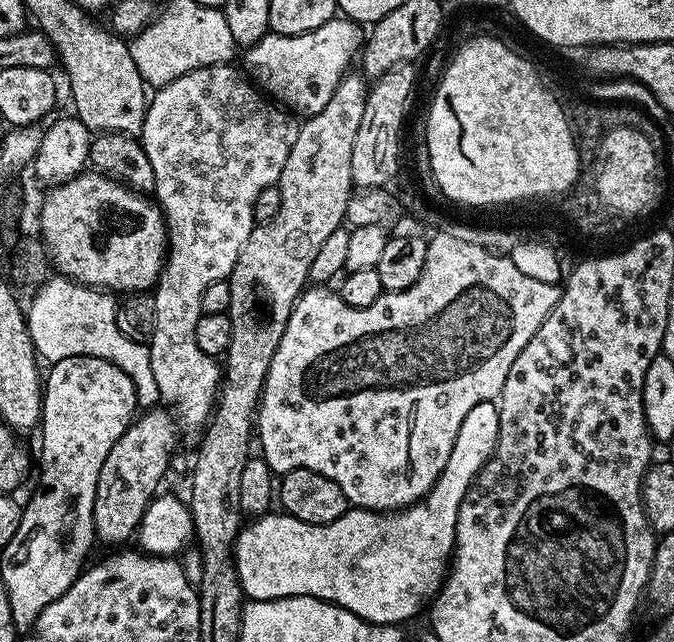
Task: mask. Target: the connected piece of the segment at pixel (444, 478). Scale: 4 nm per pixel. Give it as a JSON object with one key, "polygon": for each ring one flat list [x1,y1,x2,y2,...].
{"polygon":[[490,400,478,402,478,406,474,406,474,410,470,410,470,414,466,414,466,418,458,430,458,438,454,442,454,450,450,450,450,458,446,462,444,472,440,475,440,479,436,481,436,485,429,490,424,499,417,500,415,504,409,504,407,508,398,508,390,512,374,512,371,508,357,508,352,506,349,507,347,512,342,514,342,518,338,518,329,524,307,524,298,518,288,515,288,513,283,510,272,510,265,515,249,519,247,523,241,527,234,545,236,573,240,579,240,588,244,591,245,597,247,597,248,600,281,600,282,598,290,598,291,596,313,596,319,600,336,604,339,608,350,610,350,614,362,618,367,624,403,625,403,620,408,620,411,616,418,615,420,607,422,607,424,603,425,607,425,605,435,597,436,593,440,591,440,585,444,583,447,577,450,561,456,547,458,510,462,506,462,498,466,498,466,490,472,485,472,479,480,473,482,466,486,466,486,462,494,454,496,443,498,442,499,429,499,407]]}

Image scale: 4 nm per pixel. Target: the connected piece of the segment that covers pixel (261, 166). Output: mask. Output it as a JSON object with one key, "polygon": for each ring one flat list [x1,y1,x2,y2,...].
{"polygon":[[215,64,182,74,164,87,155,89,148,101,144,129,139,139,154,170,154,196,168,228,164,268,154,289,156,325,150,351,161,401,171,409,183,427,185,424,188,428,203,429,215,409,222,383,221,365,213,357,202,354,202,350,198,350,198,342,194,342,194,326,198,326,198,318,202,314,202,290,210,286,212,280,231,276,238,262,240,245,250,238,257,225,254,206,258,202,258,194,279,181,299,129,295,115,266,98,265,93,232,64]]}

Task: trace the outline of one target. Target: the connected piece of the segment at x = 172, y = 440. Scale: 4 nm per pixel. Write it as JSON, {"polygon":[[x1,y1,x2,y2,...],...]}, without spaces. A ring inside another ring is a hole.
{"polygon":[[157,406,141,411,122,438,114,442,110,454,106,454,106,462,102,462,102,474,98,474,94,494,94,526,99,543,120,544,137,535,140,519,168,472,168,459,176,448,176,428,173,413]]}

